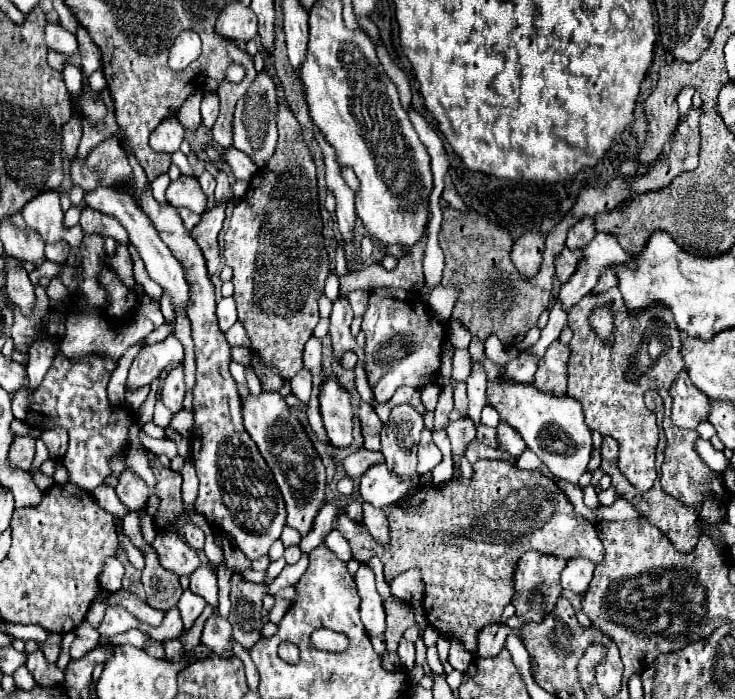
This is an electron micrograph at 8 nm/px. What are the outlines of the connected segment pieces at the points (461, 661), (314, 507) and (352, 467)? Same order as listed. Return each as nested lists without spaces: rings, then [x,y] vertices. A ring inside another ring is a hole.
[[[453,640],[451,648],[449,648],[449,664],[453,666],[453,670],[465,672],[471,660],[473,660],[473,654],[467,652],[467,650],[463,650],[463,646],[461,646],[459,640]]]
[[[277,392],[249,394],[243,398],[243,426],[251,434],[251,440],[259,446],[267,466],[271,468],[275,482],[287,504],[287,524],[307,534],[313,526],[313,518],[319,512],[319,502],[325,500],[321,488],[325,488],[325,466],[313,448],[301,420],[291,406]]]
[[[365,448],[349,454],[345,460],[343,460],[343,468],[345,468],[345,474],[351,476],[351,478],[361,478],[363,472],[373,466],[373,464],[381,464],[383,462],[383,456],[381,452],[369,452]]]

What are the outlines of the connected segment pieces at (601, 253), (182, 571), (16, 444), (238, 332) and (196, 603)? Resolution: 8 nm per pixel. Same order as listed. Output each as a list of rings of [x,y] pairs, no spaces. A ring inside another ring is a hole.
[[[599,232],[587,248],[583,248],[583,254],[585,254],[585,258],[579,264],[579,270],[571,276],[569,282],[565,282],[561,286],[561,292],[557,296],[557,302],[563,306],[565,312],[569,312],[569,308],[573,308],[585,294],[589,294],[593,290],[599,274],[607,266],[629,260],[629,256],[619,246],[615,236],[603,234],[603,232]]]
[[[161,532],[159,542],[155,542],[155,550],[159,554],[161,566],[179,576],[191,576],[201,564],[197,552],[191,550],[177,532]]]
[[[15,436],[9,448],[9,456],[7,462],[11,468],[19,468],[19,470],[29,470],[31,462],[35,456],[35,438],[33,436]]]
[[[235,322],[225,336],[227,336],[227,342],[229,342],[231,346],[237,344],[237,346],[245,346],[245,348],[251,350],[251,342],[247,342],[247,334],[245,334],[245,330],[243,330],[243,326],[241,326],[239,322]]]
[[[185,590],[183,596],[181,596],[181,600],[179,600],[179,604],[177,604],[177,608],[181,608],[183,630],[187,632],[187,630],[193,626],[195,618],[203,612],[203,608],[205,608],[205,600],[199,598],[199,596],[195,596],[191,590]]]

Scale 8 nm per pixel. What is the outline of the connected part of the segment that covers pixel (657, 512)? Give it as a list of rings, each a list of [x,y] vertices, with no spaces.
[[[609,466],[609,474],[611,474],[611,478],[613,478],[611,486],[615,488],[617,496],[619,496],[619,498],[625,498],[629,504],[633,504],[633,506],[643,514],[643,518],[645,518],[649,524],[653,524],[655,528],[659,528],[659,530],[663,532],[663,536],[669,538],[669,542],[673,542],[673,546],[675,546],[679,552],[687,552],[687,554],[689,554],[689,552],[695,550],[697,540],[699,540],[699,536],[701,536],[701,532],[699,532],[699,528],[697,528],[697,514],[695,514],[693,510],[685,508],[683,504],[675,502],[675,498],[667,496],[667,494],[661,490],[659,478],[657,478],[652,488],[643,494],[643,492],[637,492],[623,476],[619,476],[619,474],[613,470],[613,466]]]

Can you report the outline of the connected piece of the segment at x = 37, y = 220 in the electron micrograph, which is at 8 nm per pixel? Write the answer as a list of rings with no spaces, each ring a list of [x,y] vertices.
[[[47,190],[47,192],[31,198],[31,202],[27,202],[27,206],[23,206],[21,214],[23,214],[25,222],[43,236],[45,242],[67,240],[73,246],[79,246],[83,240],[81,226],[75,226],[75,228],[63,226],[63,212],[59,206],[57,190]]]

